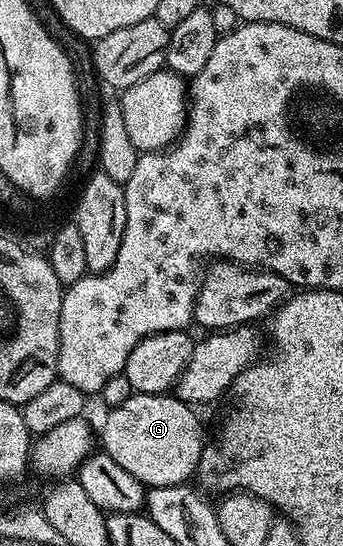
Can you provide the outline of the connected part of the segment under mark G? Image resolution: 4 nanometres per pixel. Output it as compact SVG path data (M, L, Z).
M138 392L122 406L111 409L104 420L104 429L99 429L98 440L102 451L122 470L134 474L148 488L174 486L191 481L200 466L200 455L206 437L200 433L200 420L189 405L177 400L175 395L146 394Z

